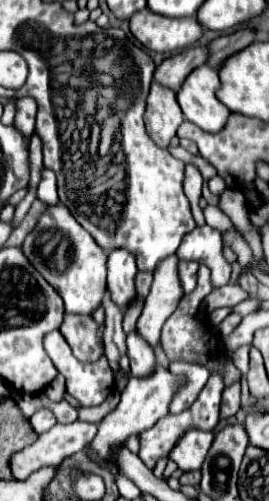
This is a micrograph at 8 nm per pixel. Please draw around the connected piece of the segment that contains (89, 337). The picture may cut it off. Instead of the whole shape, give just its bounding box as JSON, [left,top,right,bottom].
[60,315,104,363]

